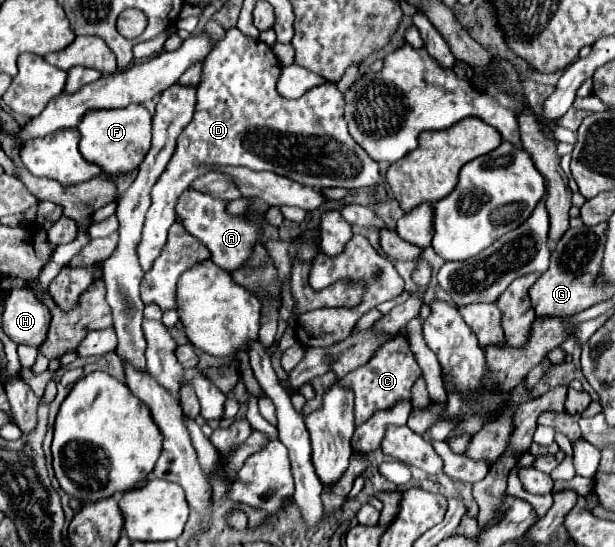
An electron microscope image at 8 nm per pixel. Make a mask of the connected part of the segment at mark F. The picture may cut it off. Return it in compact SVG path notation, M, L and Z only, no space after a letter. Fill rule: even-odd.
M130 105L126 109L102 109L90 111L84 115L82 123L78 125L82 135L80 139L80 153L90 161L106 169L108 173L126 173L136 169L144 155L150 149L152 141L152 115L142 105Z

